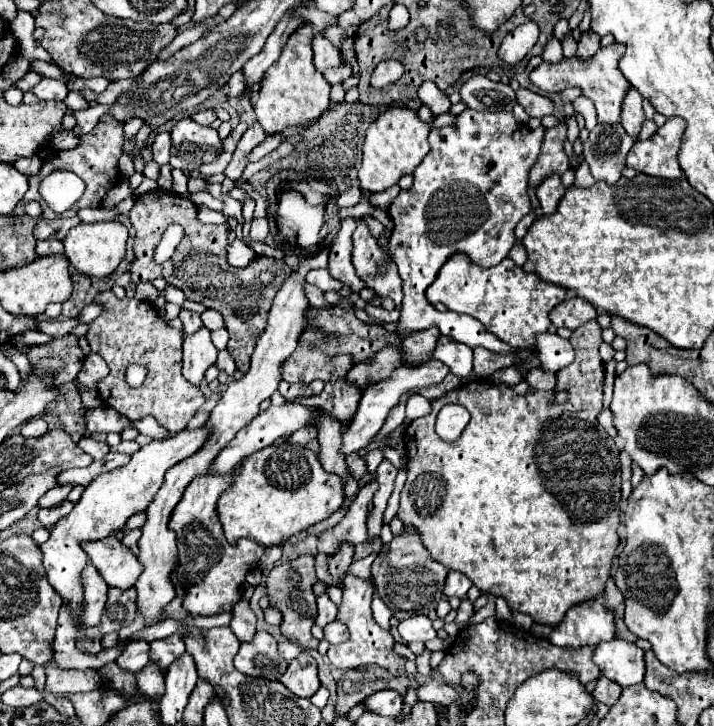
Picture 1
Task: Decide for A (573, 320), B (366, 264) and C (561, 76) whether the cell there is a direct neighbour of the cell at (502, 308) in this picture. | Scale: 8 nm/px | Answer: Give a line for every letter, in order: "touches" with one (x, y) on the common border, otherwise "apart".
A: touches (553, 308)
B: apart
C: apart

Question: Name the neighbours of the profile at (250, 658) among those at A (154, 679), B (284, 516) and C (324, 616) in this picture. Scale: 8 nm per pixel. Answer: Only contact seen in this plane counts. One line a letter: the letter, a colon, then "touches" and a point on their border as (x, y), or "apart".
A: apart
B: apart
C: apart

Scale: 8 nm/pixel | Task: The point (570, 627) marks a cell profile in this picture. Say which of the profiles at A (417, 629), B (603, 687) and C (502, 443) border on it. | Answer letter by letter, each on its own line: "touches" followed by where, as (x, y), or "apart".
A: apart
B: apart
C: touches (576, 604)

